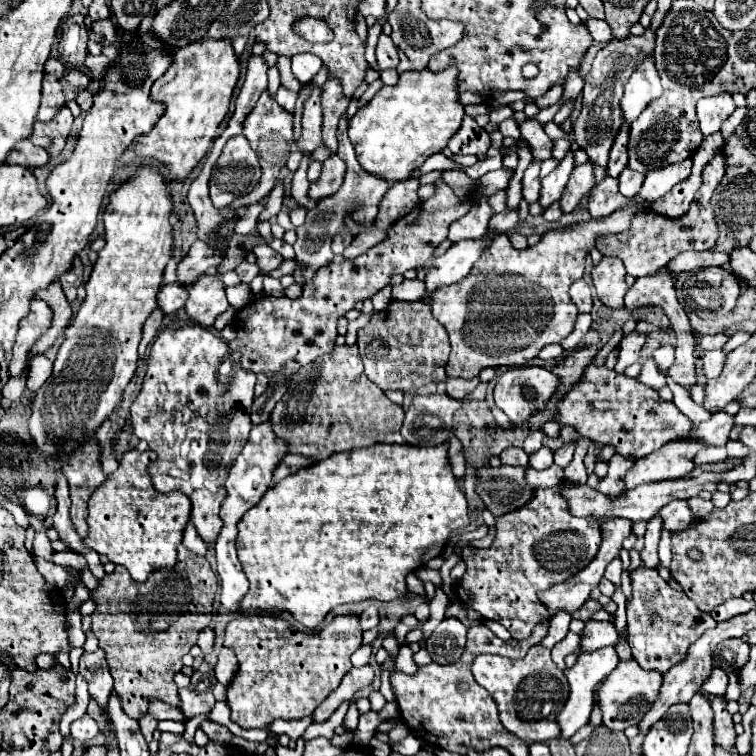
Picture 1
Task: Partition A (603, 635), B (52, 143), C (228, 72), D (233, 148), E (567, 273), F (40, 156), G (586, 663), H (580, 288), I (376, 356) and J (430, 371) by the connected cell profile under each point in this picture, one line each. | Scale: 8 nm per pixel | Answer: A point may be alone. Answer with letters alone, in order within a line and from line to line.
A
B
C
D
E
F
G
H
I J

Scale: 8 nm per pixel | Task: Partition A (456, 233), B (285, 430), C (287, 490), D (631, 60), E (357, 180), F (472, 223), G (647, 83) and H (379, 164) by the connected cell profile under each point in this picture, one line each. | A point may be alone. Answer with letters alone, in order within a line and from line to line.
A F
B
C
D
E
G
H

